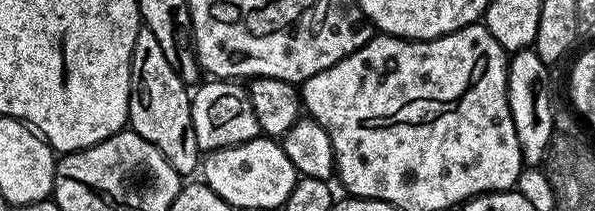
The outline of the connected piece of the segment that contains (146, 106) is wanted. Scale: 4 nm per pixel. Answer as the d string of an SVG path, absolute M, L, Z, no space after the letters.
M144 29L138 31L129 73L128 126L134 136L162 151L178 175L189 177L192 171L194 174L199 167L199 148L191 125L191 91L177 69L170 65L167 57L163 57L163 49L159 49L155 33Z

